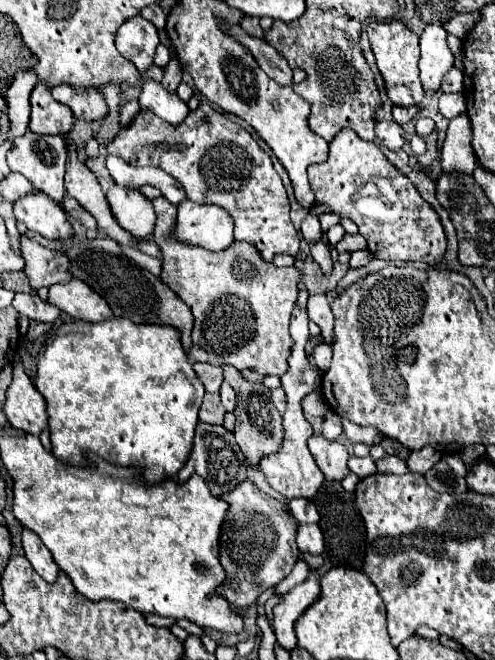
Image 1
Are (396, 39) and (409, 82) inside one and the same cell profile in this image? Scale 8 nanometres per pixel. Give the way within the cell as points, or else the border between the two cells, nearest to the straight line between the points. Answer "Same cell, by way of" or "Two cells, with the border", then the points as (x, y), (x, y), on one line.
Same cell, by way of (397, 59)

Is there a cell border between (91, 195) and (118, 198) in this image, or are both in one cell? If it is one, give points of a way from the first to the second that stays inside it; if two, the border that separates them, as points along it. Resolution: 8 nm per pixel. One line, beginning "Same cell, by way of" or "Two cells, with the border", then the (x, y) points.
Two cells, with the border (106, 193), (109, 208), (118, 225), (123, 230), (129, 232), (140, 243)

